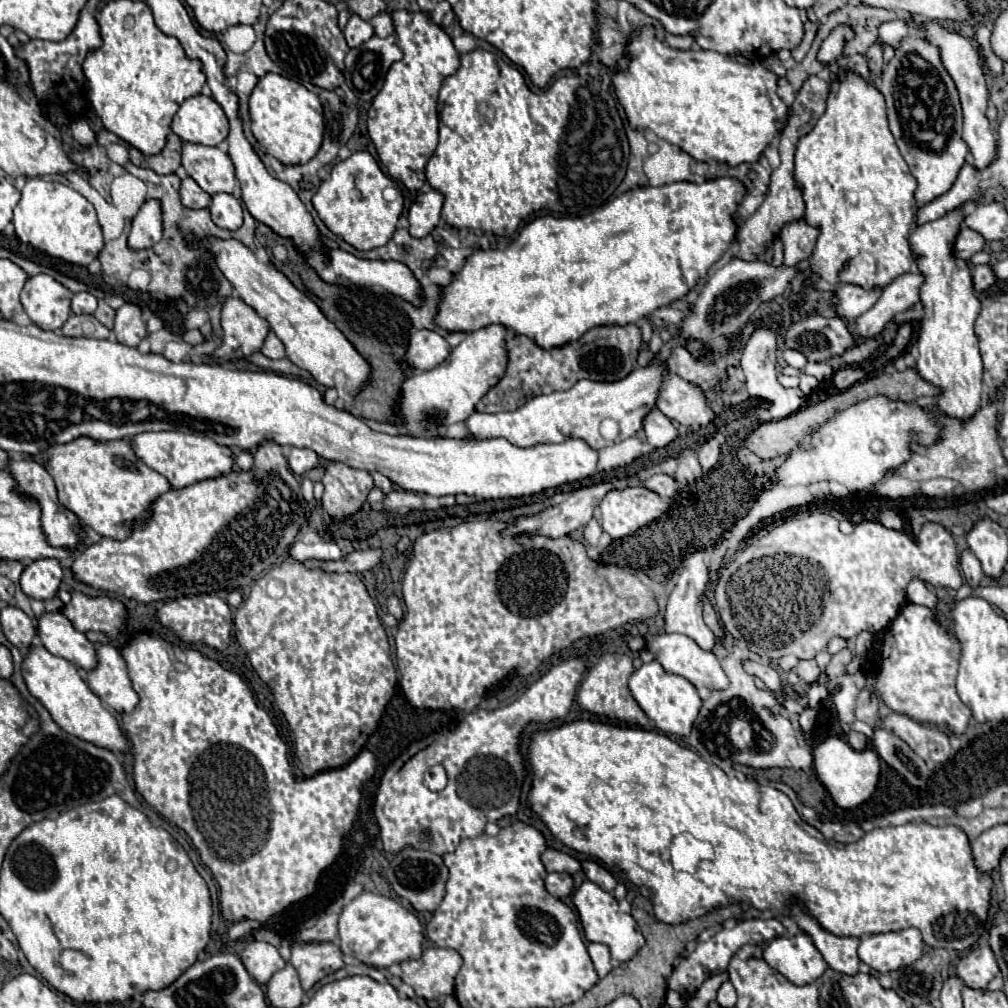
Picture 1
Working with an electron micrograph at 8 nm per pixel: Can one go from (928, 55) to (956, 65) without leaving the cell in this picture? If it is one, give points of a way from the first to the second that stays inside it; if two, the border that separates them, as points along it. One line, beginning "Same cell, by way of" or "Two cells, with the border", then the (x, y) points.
Two cells, with the border (921, 34), (931, 44), (938, 46), (943, 66), (945, 66), (950, 77), (955, 81), (963, 113), (962, 137), (963, 142), (967, 144)

